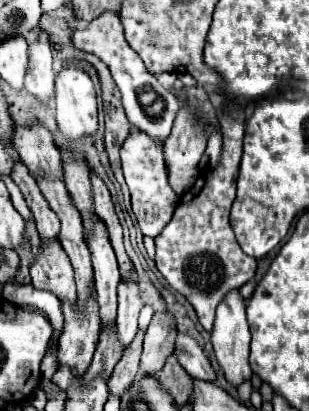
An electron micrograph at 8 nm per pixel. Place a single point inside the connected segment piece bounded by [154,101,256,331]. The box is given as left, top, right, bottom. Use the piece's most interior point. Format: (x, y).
(197, 252)

